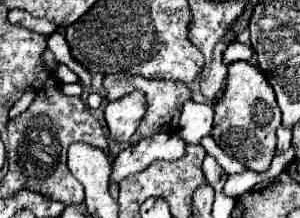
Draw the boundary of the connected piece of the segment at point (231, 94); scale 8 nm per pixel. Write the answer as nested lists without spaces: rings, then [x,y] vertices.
[[[236,61],[236,63],[228,65],[226,89],[224,89],[222,99],[218,99],[214,103],[214,111],[216,111],[214,129],[210,135],[222,147],[222,151],[228,153],[230,157],[238,159],[250,171],[256,171],[256,173],[268,171],[270,163],[274,159],[274,151],[276,151],[276,129],[280,127],[280,109],[278,109],[270,83],[266,83],[266,79],[264,79],[264,73],[258,67],[250,65],[248,61]]]

